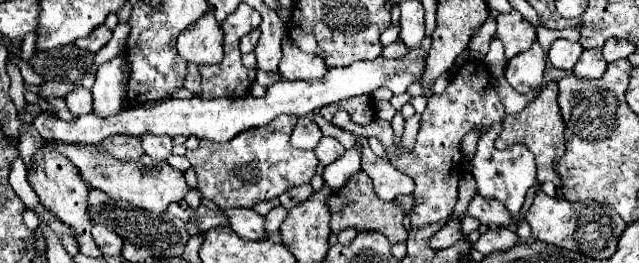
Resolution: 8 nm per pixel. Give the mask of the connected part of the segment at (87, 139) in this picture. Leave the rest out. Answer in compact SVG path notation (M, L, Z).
M422 46L410 48L406 56L388 60L384 56L378 56L374 60L362 60L354 62L346 68L330 68L324 78L320 80L300 80L300 82L286 82L280 80L274 86L268 88L264 98L214 98L214 100L200 100L198 96L190 100L180 98L164 98L158 102L148 102L140 106L124 108L122 112L110 116L110 118L98 118L96 114L78 116L74 122L64 122L50 114L40 114L34 118L34 126L40 132L44 140L56 140L56 142L84 142L84 144L98 144L108 136L114 134L126 134L126 136L144 136L144 134L166 134L166 136L196 136L198 140L210 140L210 142L228 142L240 132L248 128L260 128L272 122L280 114L294 114L294 116L308 116L314 110L320 110L326 104L336 104L354 96L372 94L378 88L388 88L394 94L404 94L406 88L416 82L424 74L424 62L426 62L426 50Z

